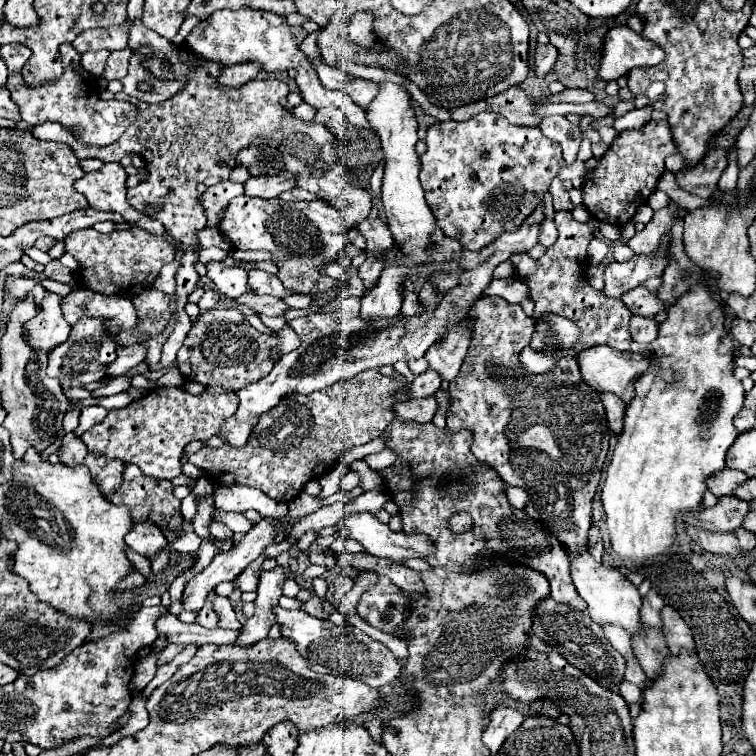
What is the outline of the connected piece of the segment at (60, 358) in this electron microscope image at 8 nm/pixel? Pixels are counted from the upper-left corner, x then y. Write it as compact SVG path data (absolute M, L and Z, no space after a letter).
M84 317L72 325L68 341L60 343L48 355L48 377L60 379L62 387L84 387L86 383L100 381L106 375L108 361L116 359L116 345L110 337L110 331L104 327L104 321L96 317Z

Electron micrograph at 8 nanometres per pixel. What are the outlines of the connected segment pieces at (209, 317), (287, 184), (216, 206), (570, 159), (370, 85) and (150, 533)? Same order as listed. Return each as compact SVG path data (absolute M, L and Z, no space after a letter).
M234 307L210 309L200 313L192 323L192 329L188 331L178 351L178 365L190 365L188 377L202 383L210 391L230 393L242 389L244 385L260 381L260 377L266 377L270 373L272 361L268 359L268 355L276 345L280 345L284 355L294 351L300 345L300 339L287 325L274 335L264 335L250 327L244 315Z
M290 171L278 173L278 175L266 175L266 177L250 177L246 181L246 195L248 197L260 197L260 199L272 199L282 191L288 191L296 187L296 175Z
M230 179L220 181L214 187L208 187L206 193L200 197L200 203L206 209L208 227L218 227L220 217L224 215L224 209L228 207L228 203L242 193L244 193L244 183L232 183Z
M554 115L554 117L544 117L540 123L538 123L540 131L562 145L564 149L564 161L566 163L574 163L576 161L576 155L578 155L578 147L580 147L580 141L582 141L582 133L580 133L580 127L578 125L572 125L566 117L562 115Z
M344 71L344 85L342 85L342 91L344 91L356 105L360 105L362 109L366 109L366 107L370 105L372 97L376 95L376 89L378 89L378 83L352 77L350 73Z
M140 521L140 523L134 523L132 529L128 531L126 545L144 557L152 557L164 551L168 547L168 541L164 539L164 535L156 525L148 521Z

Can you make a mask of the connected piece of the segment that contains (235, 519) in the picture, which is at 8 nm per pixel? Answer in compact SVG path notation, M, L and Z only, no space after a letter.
M214 511L212 517L216 521L222 521L224 525L228 525L236 535L248 533L252 529L252 523L244 515L240 515L240 513L220 513L220 511Z

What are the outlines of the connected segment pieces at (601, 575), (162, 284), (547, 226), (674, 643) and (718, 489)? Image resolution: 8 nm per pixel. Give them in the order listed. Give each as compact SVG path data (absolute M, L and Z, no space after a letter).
M582 551L578 557L570 561L570 573L572 581L580 593L580 597L588 603L588 615L604 625L604 623L614 623L624 627L626 631L634 633L634 629L640 629L640 605L642 597L638 589L612 565L606 563L596 563L588 551Z
M166 265L166 267L162 267L162 271L160 271L160 275L158 275L154 287L160 289L160 291L164 291L164 293L168 293L168 295L172 295L176 269L178 269L178 265Z
M544 221L542 223L542 233L540 233L540 243L544 247L550 247L556 241L556 237L558 237L558 231L556 231L554 221Z
M664 605L660 615L662 615L662 633L666 637L670 653L678 655L680 649L688 649L690 653L694 653L692 631L684 623L684 619L678 615L678 611L674 607L670 607L670 605Z
M722 469L718 473L712 473L708 479L706 479L706 485L708 489L716 495L716 497L722 497L722 495L730 495L734 487L742 485L748 477L738 471L738 469Z

